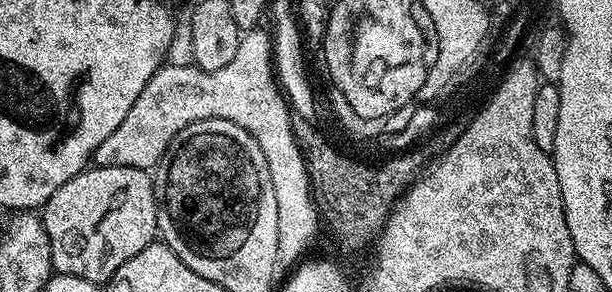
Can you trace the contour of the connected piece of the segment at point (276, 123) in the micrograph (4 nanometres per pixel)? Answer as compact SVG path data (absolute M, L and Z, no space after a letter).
M259 25L253 30L247 30L240 41L240 49L236 49L236 57L224 65L224 69L215 71L202 71L193 65L163 65L159 67L148 85L136 97L136 105L128 109L128 117L120 121L116 133L104 141L93 153L92 159L100 167L135 167L141 171L150 171L157 168L158 162L164 157L168 145L188 125L198 119L223 119L240 125L240 129L248 129L252 137L264 149L264 157L268 160L268 173L272 173L272 189L276 189L276 253L279 264L294 265L299 262L314 247L318 239L318 225L320 216L318 204L311 190L310 174L307 171L306 158L299 147L299 139L294 136L291 123L292 111L288 100L279 84L276 82L276 67L272 62L272 35L265 26Z

